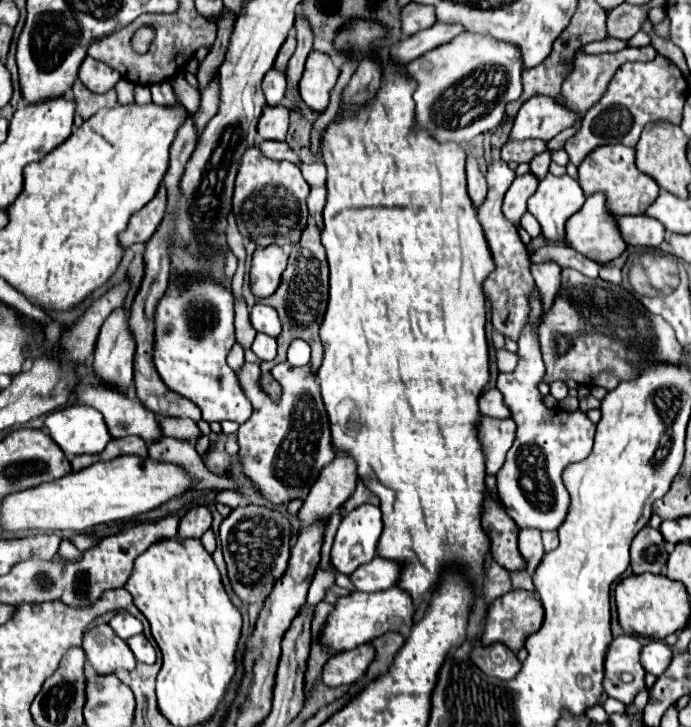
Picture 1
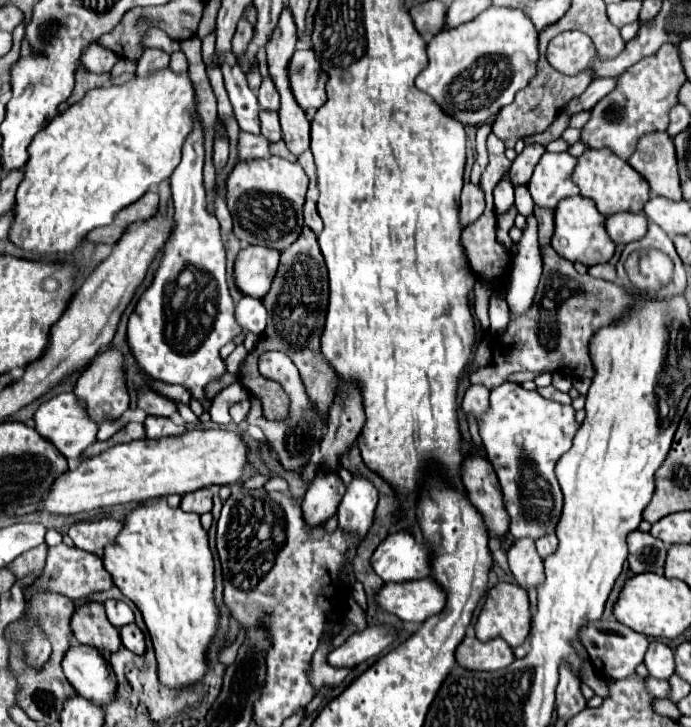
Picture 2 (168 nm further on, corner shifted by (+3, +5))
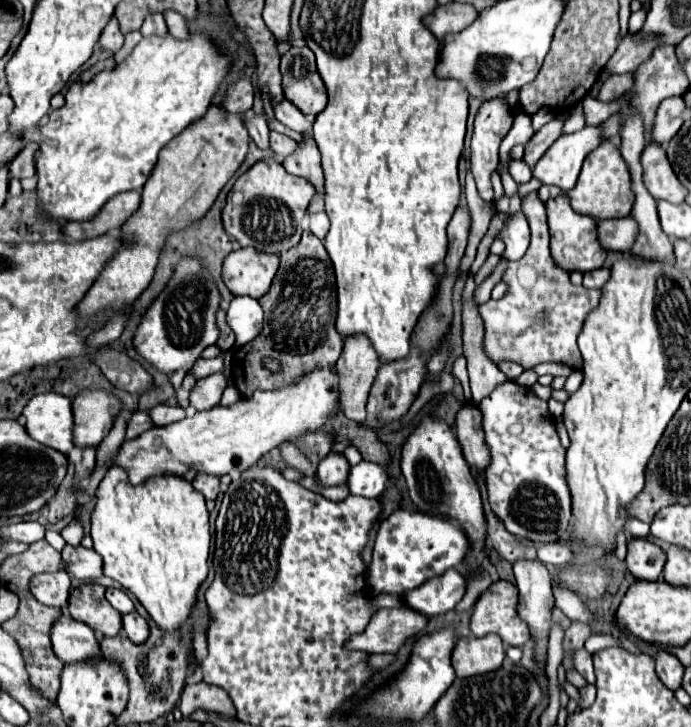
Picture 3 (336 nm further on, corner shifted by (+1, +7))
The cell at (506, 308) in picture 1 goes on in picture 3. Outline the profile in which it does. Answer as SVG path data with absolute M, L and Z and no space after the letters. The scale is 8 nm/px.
M497 96L497 98L485 100L481 104L481 108L477 110L475 124L473 124L473 138L471 138L471 174L475 178L479 196L485 202L493 200L493 186L491 186L489 176L499 164L499 144L507 136L507 132L511 130L511 124L513 124L513 112L507 104L507 96Z

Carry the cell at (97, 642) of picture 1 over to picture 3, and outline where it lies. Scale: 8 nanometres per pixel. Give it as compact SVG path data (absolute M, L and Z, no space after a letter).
M85 582L73 588L69 596L69 614L105 636L121 632L121 614L111 608L101 584Z

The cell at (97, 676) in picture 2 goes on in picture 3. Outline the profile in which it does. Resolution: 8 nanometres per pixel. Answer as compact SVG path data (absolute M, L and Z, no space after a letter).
M63 612L51 626L51 642L55 654L65 664L85 658L89 660L101 654L99 642L91 628L79 620L73 620L67 612Z

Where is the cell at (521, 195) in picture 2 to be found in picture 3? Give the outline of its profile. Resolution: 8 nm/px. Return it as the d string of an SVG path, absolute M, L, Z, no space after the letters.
M511 160L509 162L509 172L511 172L511 176L517 184L531 180L531 168L527 166L525 160Z

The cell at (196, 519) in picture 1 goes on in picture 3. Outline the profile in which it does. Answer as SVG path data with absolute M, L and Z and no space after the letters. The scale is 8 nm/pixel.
M199 472L193 478L193 486L207 498L207 500L215 500L219 494L219 478L211 476L211 474L203 474Z

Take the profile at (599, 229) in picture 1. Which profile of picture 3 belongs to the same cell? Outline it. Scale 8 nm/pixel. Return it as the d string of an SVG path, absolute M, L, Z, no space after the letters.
M565 194L547 200L545 208L547 208L547 224L549 224L549 236L551 236L551 256L553 256L555 264L567 272L573 272L573 270L591 272L591 270L597 270L599 266L603 266L607 252L597 242L595 220L591 216L577 214L571 208Z

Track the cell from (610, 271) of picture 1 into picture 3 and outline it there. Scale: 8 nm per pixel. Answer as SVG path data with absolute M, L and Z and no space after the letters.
M597 268L597 270L591 270L591 272L585 272L583 274L583 286L585 288L603 288L603 284L609 280L609 270L607 268Z

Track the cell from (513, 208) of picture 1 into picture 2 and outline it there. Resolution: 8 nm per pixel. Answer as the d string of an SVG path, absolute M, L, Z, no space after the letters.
M525 146L525 150L513 160L513 166L509 170L509 178L513 186L527 186L533 174L533 168L537 166L539 158L543 156L543 146Z

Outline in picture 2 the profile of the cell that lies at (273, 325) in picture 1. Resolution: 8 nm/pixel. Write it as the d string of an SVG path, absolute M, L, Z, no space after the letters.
M243 296L237 304L237 322L243 326L243 330L261 334L267 326L267 310L263 302L251 296Z

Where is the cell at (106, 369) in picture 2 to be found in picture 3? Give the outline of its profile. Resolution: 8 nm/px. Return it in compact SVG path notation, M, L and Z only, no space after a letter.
M81 392L73 400L73 444L77 448L97 448L113 428L113 412L121 402L107 392Z

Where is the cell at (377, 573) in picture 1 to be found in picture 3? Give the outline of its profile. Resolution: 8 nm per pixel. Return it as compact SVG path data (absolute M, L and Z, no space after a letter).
M399 508L379 522L367 582L375 594L401 596L421 586L423 582L441 576L445 570L459 566L469 550L471 544L467 540L467 534L455 522L419 510L409 512Z

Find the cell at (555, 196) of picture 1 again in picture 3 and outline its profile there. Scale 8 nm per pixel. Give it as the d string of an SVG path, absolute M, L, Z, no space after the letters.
M585 126L573 134L561 134L539 158L533 176L543 184L555 184L563 192L575 186L585 156L603 142L599 126Z

